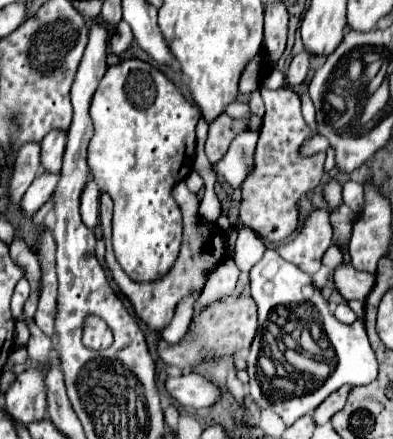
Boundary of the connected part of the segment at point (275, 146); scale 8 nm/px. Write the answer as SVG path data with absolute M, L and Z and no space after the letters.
M259 89L267 111L259 129L253 175L249 177L249 181L245 181L245 187L241 189L243 199L239 219L245 227L255 231L265 240L277 243L297 231L299 199L321 183L325 153L317 153L309 159L303 159L299 155L299 147L311 137L311 129L301 115L301 101L297 93L293 93L291 89Z

